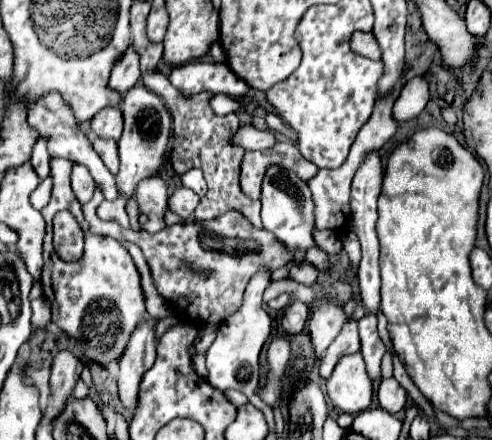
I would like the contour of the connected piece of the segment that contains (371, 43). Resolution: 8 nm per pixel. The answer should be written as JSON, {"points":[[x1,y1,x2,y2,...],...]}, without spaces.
{"points":[[356,33,356,35,352,35,350,47,352,47,352,51,356,51,356,55,364,55,364,57,368,57,372,61,380,59,380,47,378,47,372,33]]}

